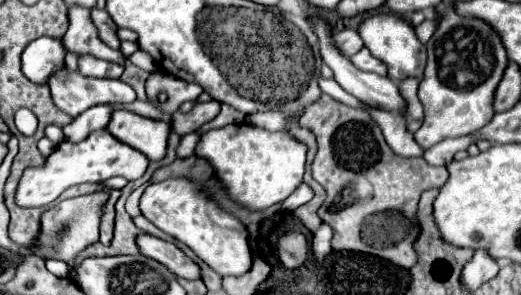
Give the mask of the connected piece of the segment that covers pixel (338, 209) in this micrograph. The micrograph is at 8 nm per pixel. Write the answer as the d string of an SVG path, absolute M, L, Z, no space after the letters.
M322 95L316 103L312 103L300 117L300 125L308 127L318 141L312 177L328 193L324 205L318 209L318 217L322 217L322 223L332 225L332 251L368 253L410 269L416 263L416 253L412 249L414 237L404 237L400 243L392 243L390 247L370 247L362 241L360 227L368 215L390 209L398 211L402 217L412 219L420 195L426 189L446 183L446 167L432 167L422 157L396 155L390 145L386 145L382 129L366 111L352 109L330 95Z

